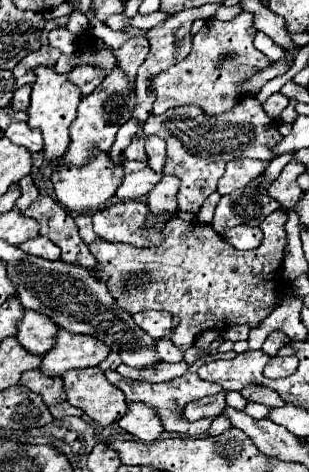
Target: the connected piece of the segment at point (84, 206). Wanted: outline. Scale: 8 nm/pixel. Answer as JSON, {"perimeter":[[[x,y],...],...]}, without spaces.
{"perimeter":[[[97,155],[91,163],[87,163],[87,167],[67,167],[67,171],[53,171],[51,181],[55,187],[57,201],[65,209],[75,213],[89,213],[103,207],[115,195],[121,177],[123,177],[121,165],[111,163],[109,155]]]}

